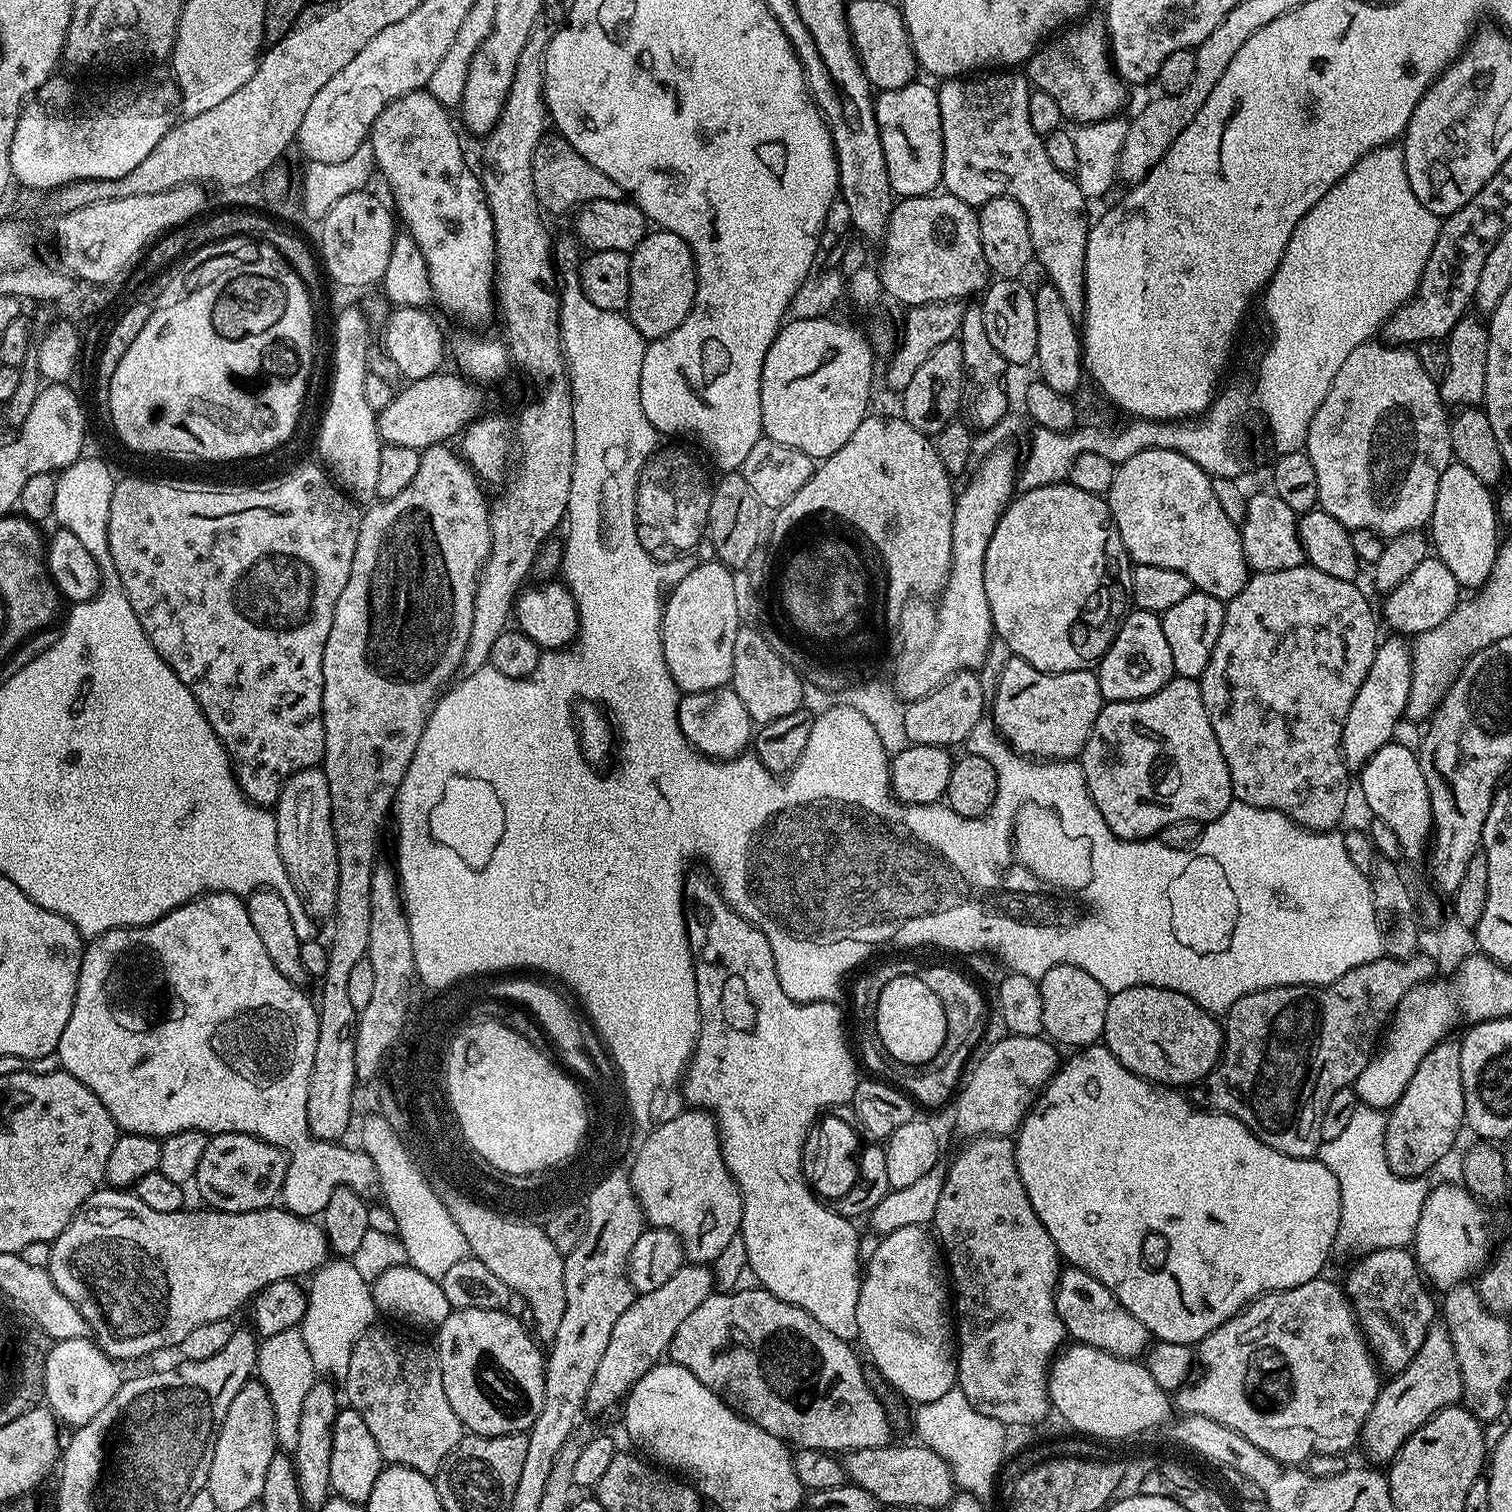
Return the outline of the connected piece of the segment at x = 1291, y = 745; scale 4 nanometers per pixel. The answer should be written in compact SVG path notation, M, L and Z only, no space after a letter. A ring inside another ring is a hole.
M1311 566L1249 575L1242 594L1227 601L1222 634L1218 634L1218 642L1214 642L1214 654L1210 654L1210 662L1198 678L1202 690L1202 702L1206 706L1210 726L1214 726L1214 738L1218 738L1218 750L1222 750L1222 758L1228 767L1233 797L1255 808L1281 812L1301 828L1309 828L1311 832L1332 832L1335 824L1343 818L1344 811L1348 808L1350 769L1344 764L1340 753L1342 726L1346 722L1346 714L1350 714L1350 702L1354 702L1354 694L1358 694L1362 682L1366 682L1366 674L1374 662L1378 647L1377 613L1376 616L1372 613L1371 602L1364 597L1363 590L1355 588L1356 586L1351 580L1330 578L1330 574L1322 574L1322 570Z

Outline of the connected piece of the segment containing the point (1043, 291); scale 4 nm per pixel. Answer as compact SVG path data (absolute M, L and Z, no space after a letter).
M1047 282L1041 284L1041 288L1037 287L1034 292L1034 318L1038 318L1038 346L1036 347L1034 368L1040 371L1038 379L1046 382L1046 386L1050 386L1050 390L1058 390L1058 394L1063 396L1072 396L1080 388L1080 379L1085 379L1086 376L1082 351L1082 332L1077 321L1070 314L1070 310L1066 310L1066 302L1062 302L1058 290L1054 290L1054 286Z

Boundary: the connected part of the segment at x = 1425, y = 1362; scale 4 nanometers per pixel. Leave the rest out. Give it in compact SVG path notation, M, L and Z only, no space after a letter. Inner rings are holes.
M1443 1326L1428 1329L1426 1338L1414 1354L1410 1366L1404 1372L1397 1372L1392 1380L1383 1385L1374 1402L1371 1414L1366 1418L1364 1428L1360 1431L1359 1443L1364 1444L1364 1452L1372 1460L1391 1462L1400 1453L1401 1446L1434 1414L1444 1408L1451 1408L1461 1403L1464 1383L1450 1342L1450 1334Z

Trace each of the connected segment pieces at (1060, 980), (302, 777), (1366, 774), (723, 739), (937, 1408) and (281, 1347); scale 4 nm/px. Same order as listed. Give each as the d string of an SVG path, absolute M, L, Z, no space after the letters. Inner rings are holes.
M1069 964L1054 966L1038 983L1042 994L1043 1035L1047 1039L1060 1046L1065 1044L1068 1050L1079 1050L1097 1043L1103 1037L1104 1027L1106 1026L1106 1006L1110 994L1096 979L1090 978L1090 974L1086 974L1086 970Z
M323 767L298 770L284 781L274 805L274 815L278 854L282 854L282 866L286 866L299 903L304 903L310 915L327 921L336 911L338 898L338 846L334 842L330 782L326 782Z
M1395 742L1387 744L1378 750L1378 754L1374 754L1374 758L1366 761L1363 768L1359 769L1358 776L1360 792L1369 810L1373 812L1371 815L1386 822L1390 830L1398 834L1398 842L1407 859L1416 860L1420 855L1421 859L1429 847L1432 835L1432 807L1419 755Z
M730 686L709 692L694 692L679 701L681 732L697 751L711 758L735 758L749 751L754 725L742 698Z
M959 1386L951 1388L933 1402L917 1405L914 1411L917 1441L934 1450L948 1464L953 1483L961 1491L968 1492L981 1502L988 1501L993 1494L994 1482L999 1479L1002 1467L1023 1453L1020 1451L1033 1442L1037 1431L1028 1423L1006 1424L986 1414L979 1414L970 1406Z
M291 1328L265 1337L257 1347L256 1369L257 1377L266 1386L274 1408L277 1447L284 1452L294 1452L298 1444L302 1405L318 1378L300 1330Z

